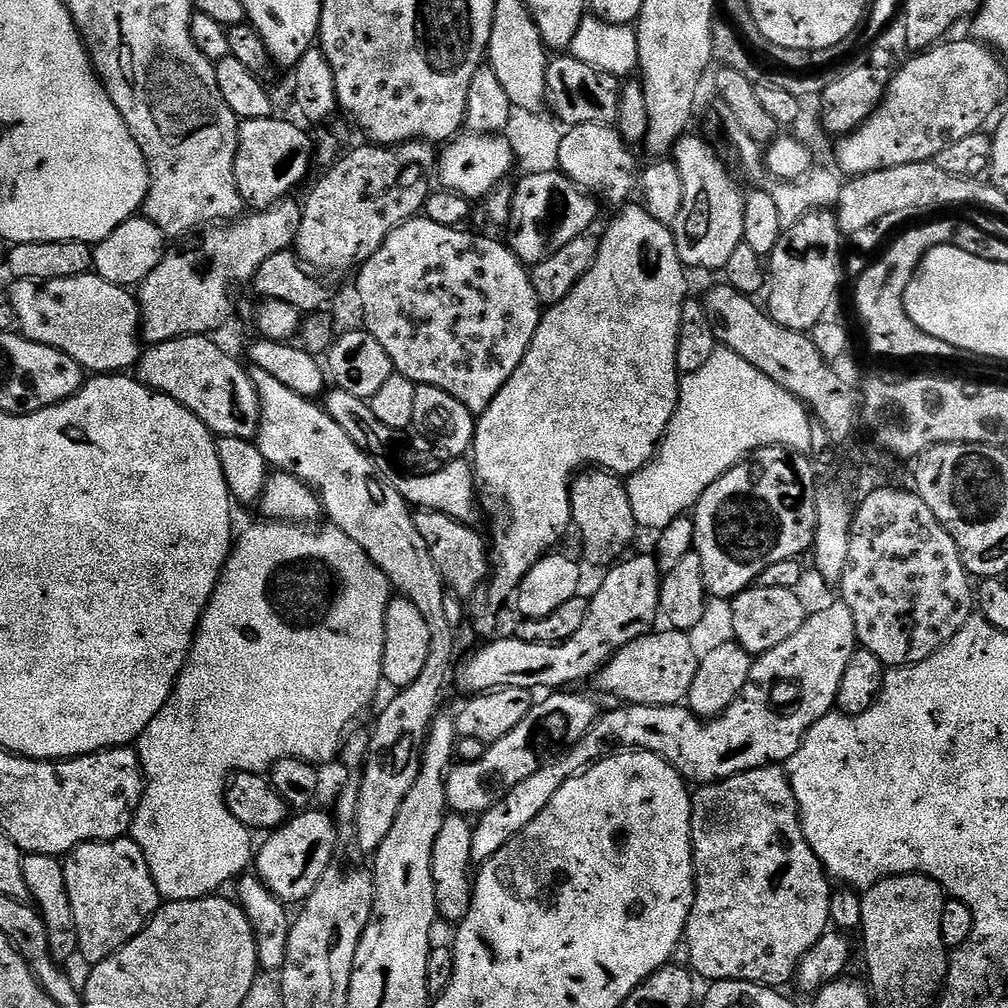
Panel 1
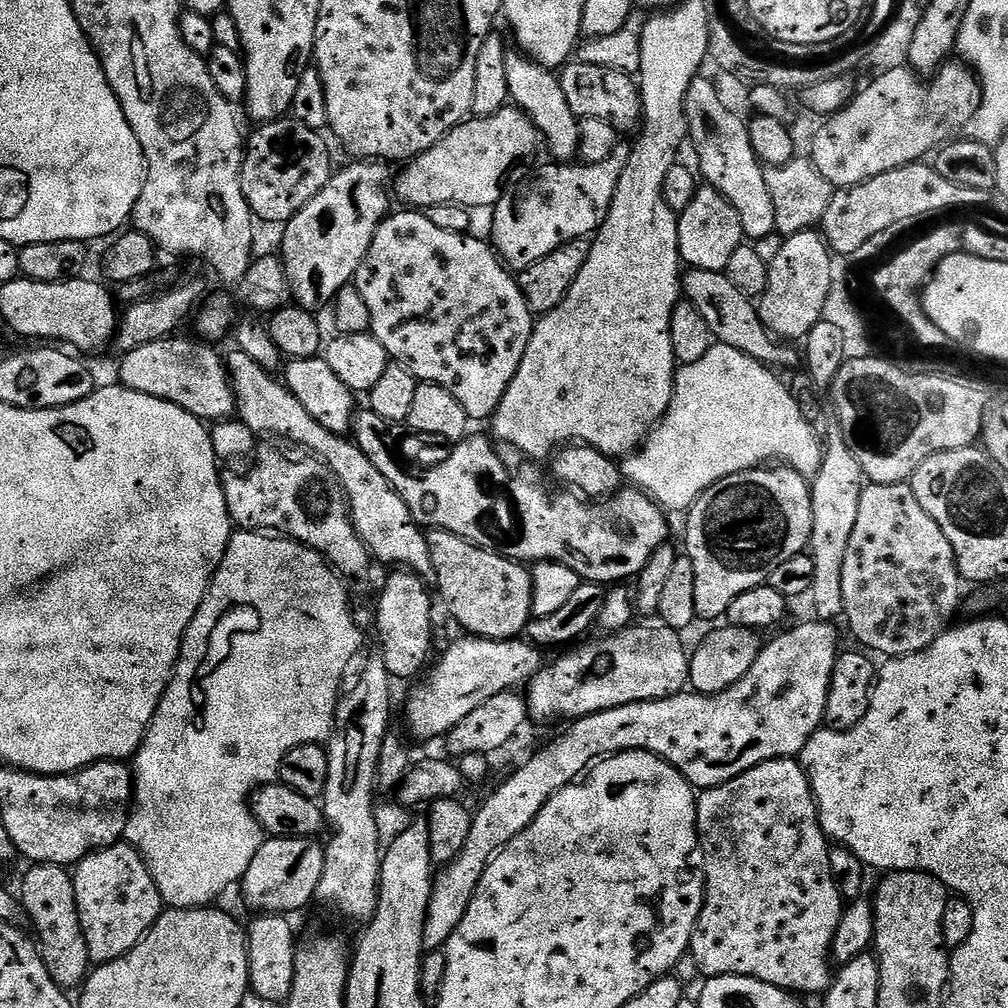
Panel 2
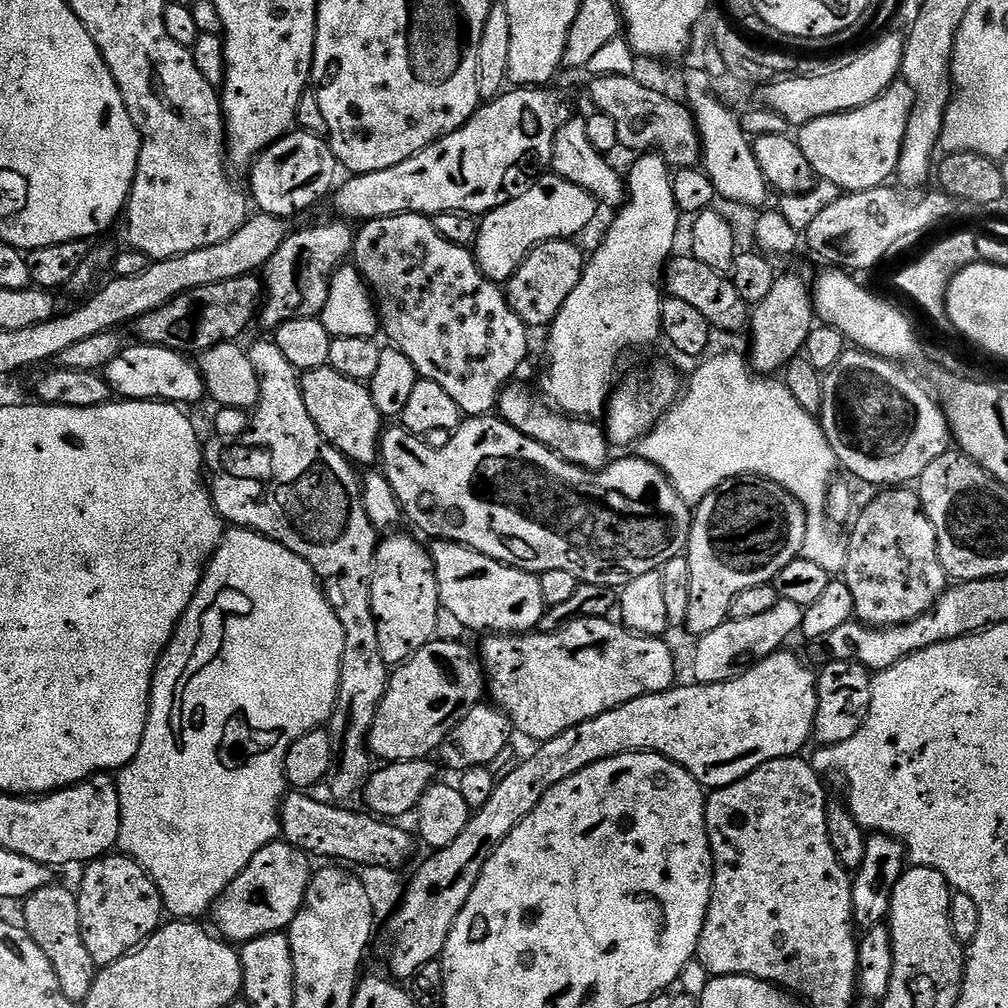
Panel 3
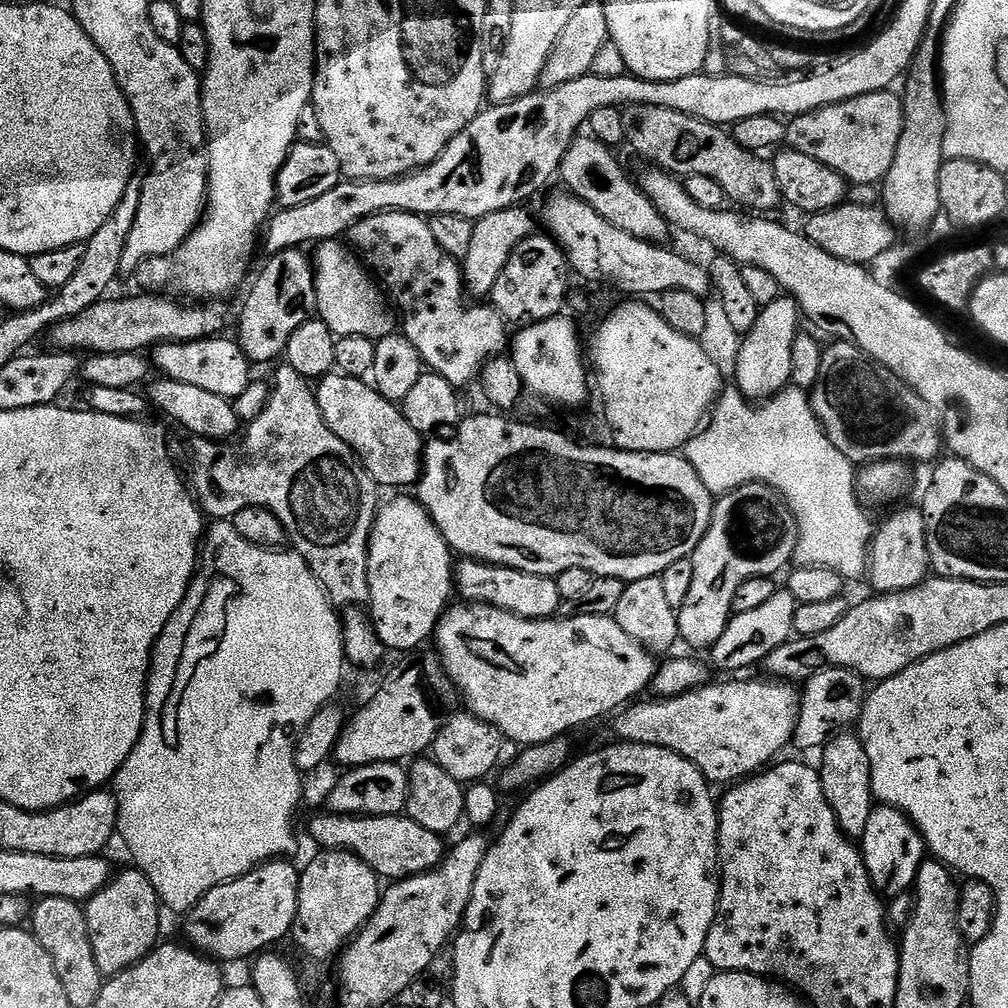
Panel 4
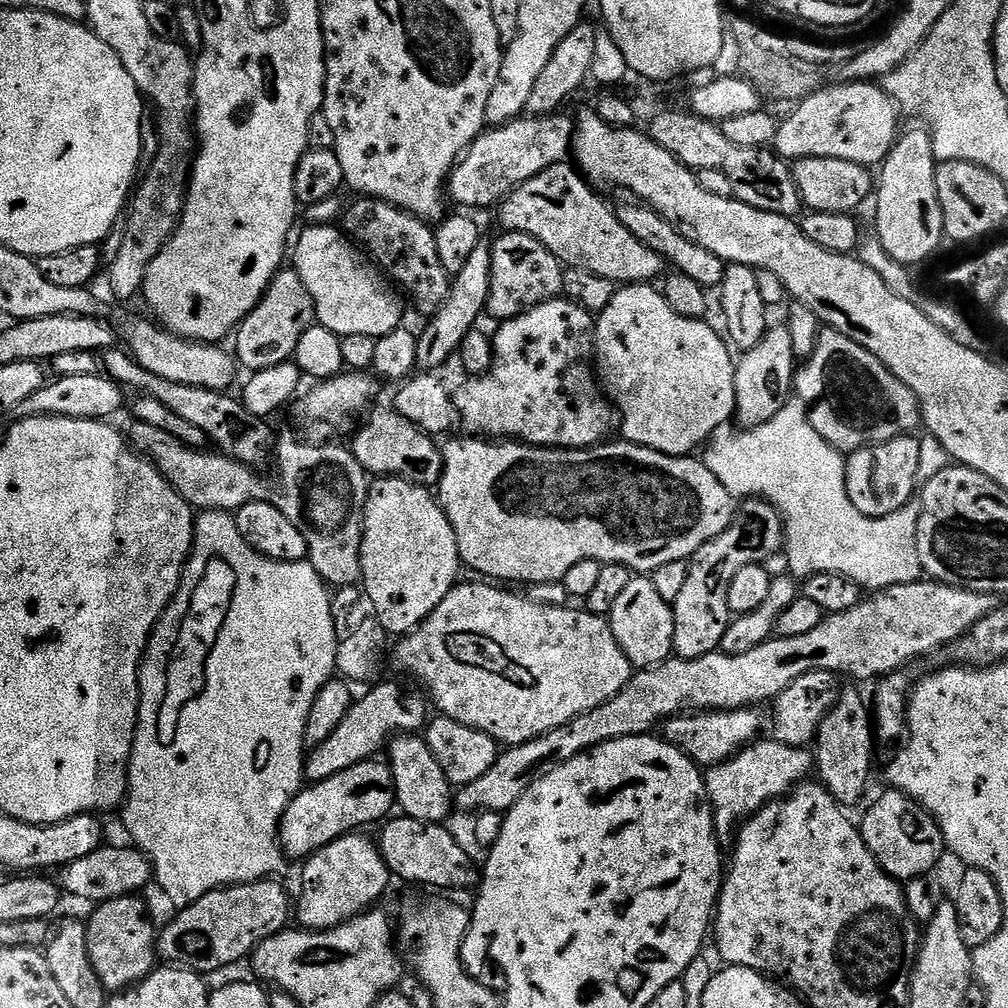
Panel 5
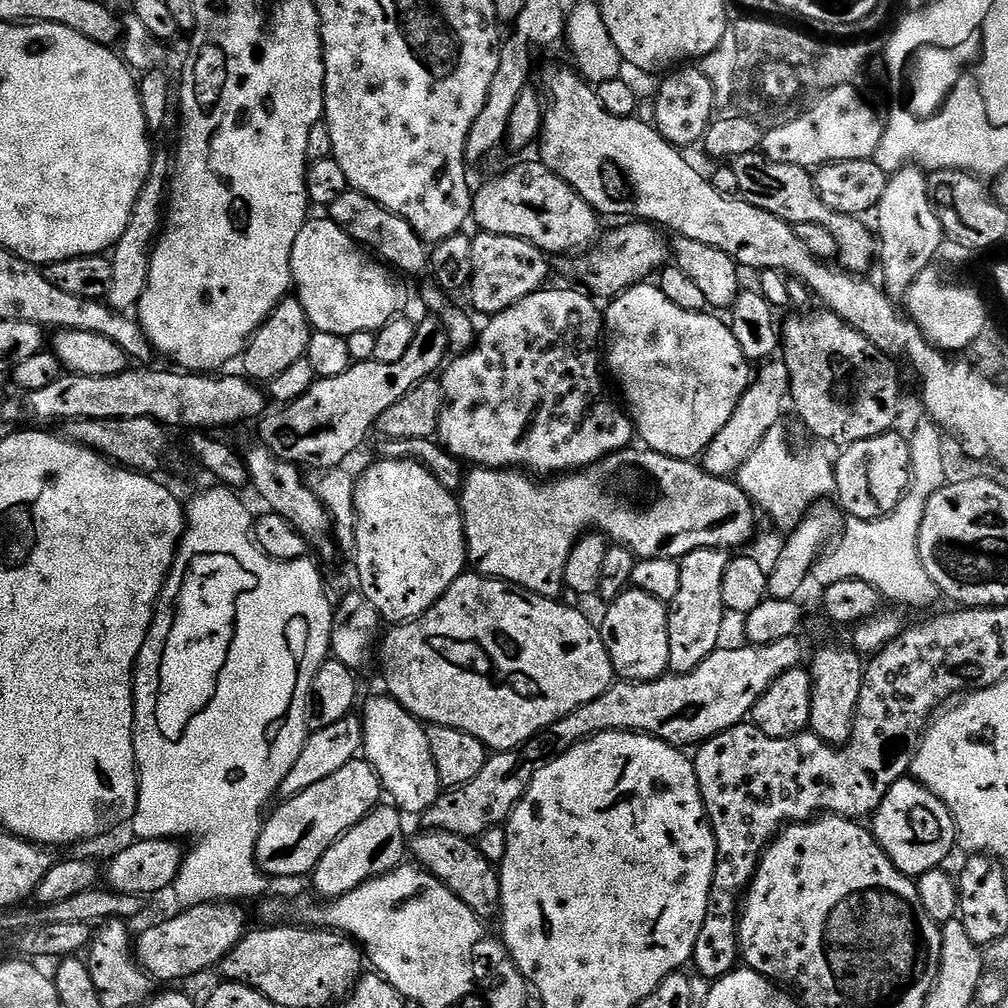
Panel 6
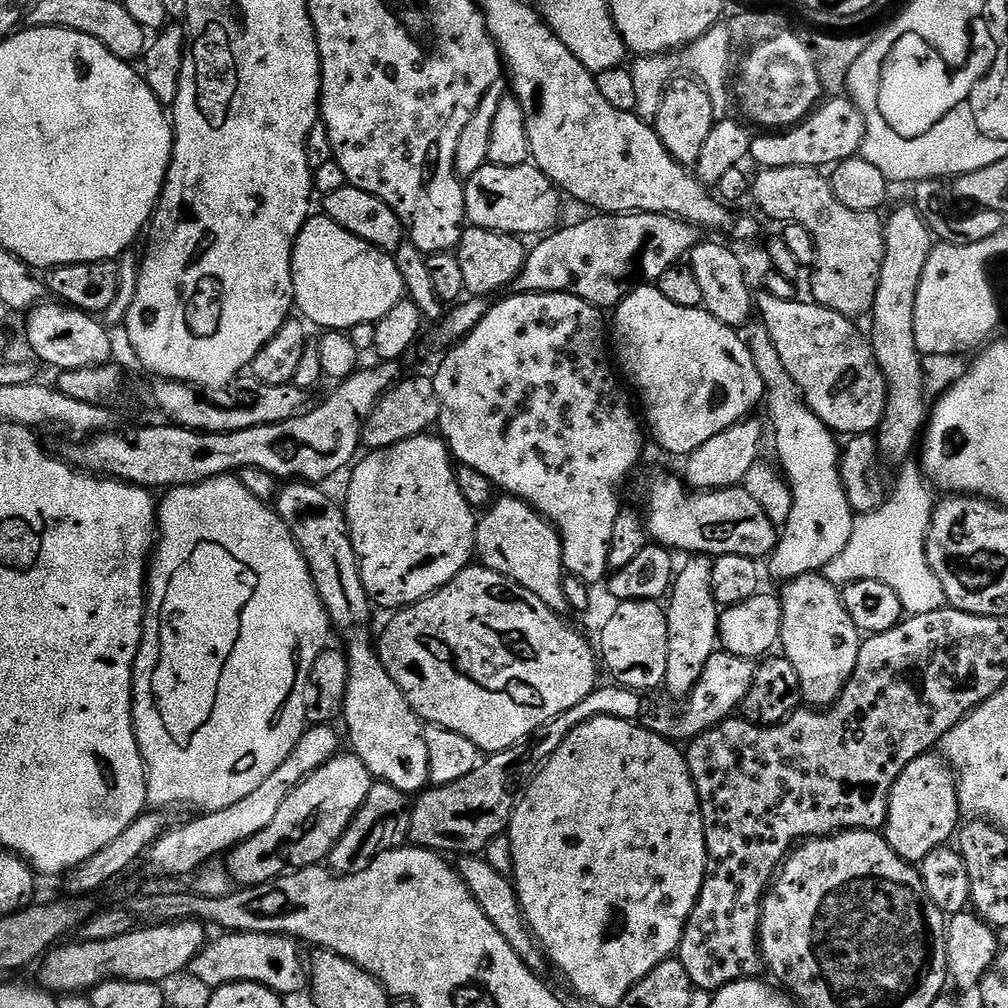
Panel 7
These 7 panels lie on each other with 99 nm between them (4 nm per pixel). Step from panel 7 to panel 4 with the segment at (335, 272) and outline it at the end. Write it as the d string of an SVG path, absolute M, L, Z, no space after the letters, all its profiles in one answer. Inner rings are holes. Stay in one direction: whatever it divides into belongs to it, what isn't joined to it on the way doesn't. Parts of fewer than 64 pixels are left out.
M339 239L325 240L314 252L318 319L338 338L362 334L378 341L384 336L393 335L394 312L381 285L370 275L357 253L347 243L342 243Z

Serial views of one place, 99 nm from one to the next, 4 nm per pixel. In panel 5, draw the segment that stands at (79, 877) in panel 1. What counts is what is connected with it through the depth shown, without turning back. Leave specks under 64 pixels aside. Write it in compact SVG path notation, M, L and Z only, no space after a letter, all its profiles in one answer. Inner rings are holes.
M133 894L107 900L86 920L90 962L94 962L94 971L98 973L102 986L109 994L134 987L141 980L145 980L158 964L158 928L157 925L152 925L152 920L148 917L147 902L140 899L144 898Z

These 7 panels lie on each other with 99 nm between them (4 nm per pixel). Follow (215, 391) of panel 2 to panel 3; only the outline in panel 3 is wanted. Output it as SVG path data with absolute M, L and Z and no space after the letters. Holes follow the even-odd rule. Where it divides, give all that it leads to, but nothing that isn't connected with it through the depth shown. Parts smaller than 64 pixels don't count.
M143 342L129 343L114 362L103 369L102 375L108 381L113 393L126 400L159 400L177 406L189 406L195 400L205 399L206 389L200 369L192 364L183 352Z

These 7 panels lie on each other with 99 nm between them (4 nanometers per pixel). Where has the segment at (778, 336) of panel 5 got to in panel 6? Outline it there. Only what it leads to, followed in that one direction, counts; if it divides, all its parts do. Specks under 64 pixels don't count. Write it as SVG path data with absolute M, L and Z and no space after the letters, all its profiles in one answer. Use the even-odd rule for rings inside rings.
M772 358L761 363L755 369L752 382L742 394L734 414L730 414L730 422L726 422L722 430L718 430L718 434L704 452L702 457L704 471L711 476L735 477L743 464L752 457L754 450L758 450L766 434L770 434L770 430L781 423L780 415L784 412L784 400L786 404L789 396L788 371L783 359Z

